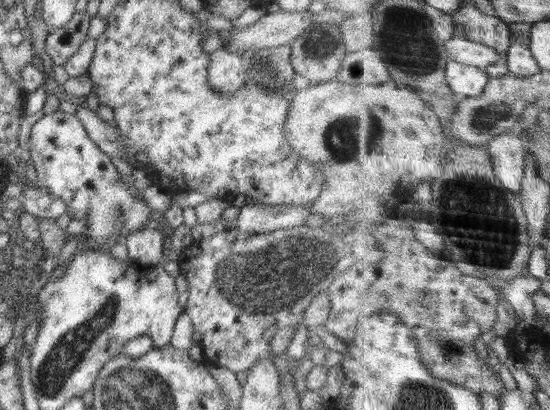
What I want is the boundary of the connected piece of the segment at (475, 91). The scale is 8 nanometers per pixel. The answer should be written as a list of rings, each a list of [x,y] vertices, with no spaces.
[[[462,62],[448,63],[448,82],[452,91],[464,94],[465,98],[482,96],[488,89],[491,72],[481,67]]]

